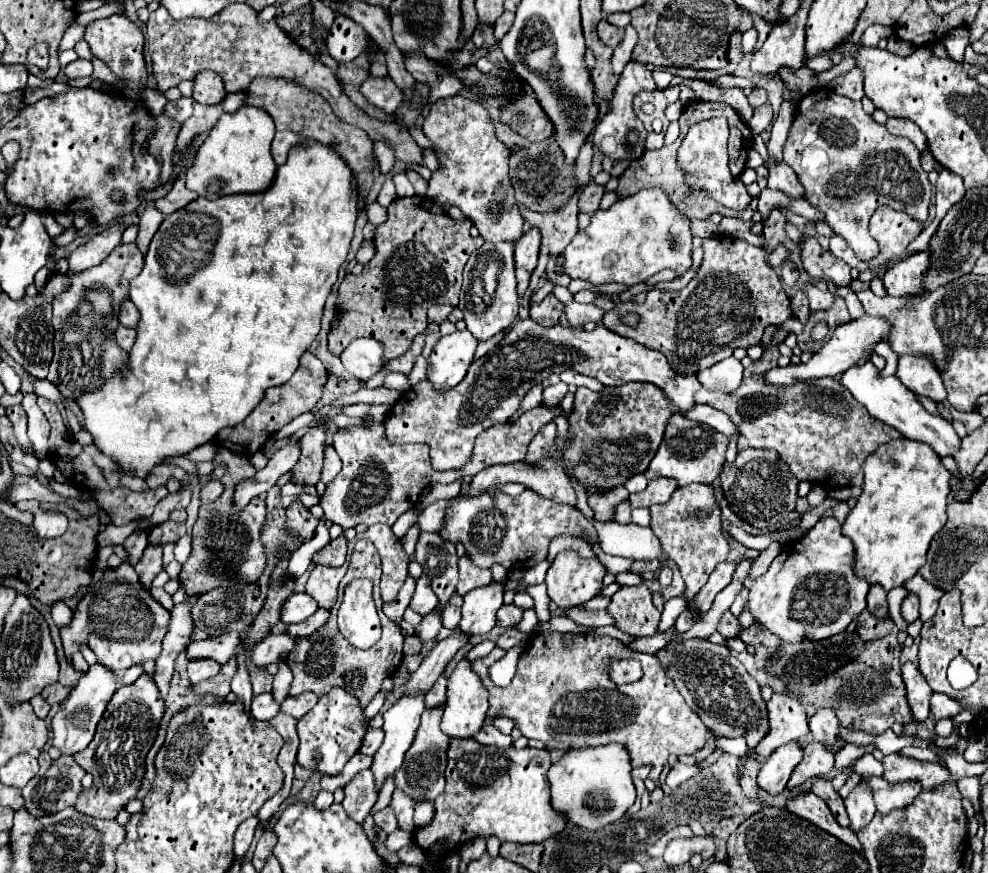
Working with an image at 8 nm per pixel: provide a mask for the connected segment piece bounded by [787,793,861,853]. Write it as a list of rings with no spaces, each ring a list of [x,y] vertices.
[[[805,793],[805,795],[799,795],[797,799],[789,801],[787,809],[793,811],[795,815],[799,815],[799,817],[811,821],[811,823],[815,823],[817,827],[821,827],[829,835],[837,837],[841,843],[845,843],[853,851],[861,853],[861,843],[855,837],[855,833],[851,829],[843,829],[841,825],[837,825],[835,817],[831,817],[831,811],[827,809],[825,801],[819,799],[819,797],[815,797],[813,793]]]

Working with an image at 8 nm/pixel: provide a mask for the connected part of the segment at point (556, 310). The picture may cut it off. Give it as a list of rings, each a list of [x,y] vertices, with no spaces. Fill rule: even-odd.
[[[547,295],[541,303],[533,303],[529,313],[529,317],[543,327],[557,325],[561,315],[563,315],[563,303],[555,295]]]

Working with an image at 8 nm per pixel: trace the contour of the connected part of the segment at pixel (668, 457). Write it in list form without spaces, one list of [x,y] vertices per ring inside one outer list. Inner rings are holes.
[[[673,415],[667,421],[667,429],[663,435],[663,441],[649,463],[645,477],[655,479],[655,477],[671,477],[677,481],[679,487],[689,485],[689,483],[713,483],[719,477],[719,469],[723,467],[727,451],[727,437],[709,425],[703,425],[699,421],[687,421],[685,417]]]

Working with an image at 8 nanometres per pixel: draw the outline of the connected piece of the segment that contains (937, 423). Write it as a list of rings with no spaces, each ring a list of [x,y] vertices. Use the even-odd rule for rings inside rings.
[[[871,361],[863,363],[863,365],[855,365],[853,369],[845,371],[843,377],[841,377],[841,383],[853,393],[853,397],[867,407],[867,411],[871,415],[875,415],[875,419],[895,427],[899,433],[903,433],[903,437],[907,439],[913,439],[913,441],[921,441],[921,443],[927,443],[933,447],[933,451],[939,455],[939,457],[947,457],[947,455],[953,455],[955,451],[961,449],[961,439],[959,435],[955,433],[953,425],[939,417],[939,415],[931,415],[917,399],[915,395],[909,391],[909,389],[903,389],[903,383],[897,381],[895,377],[879,377],[879,371],[877,367],[873,367]]]

